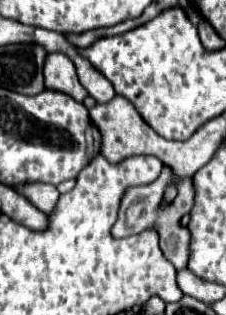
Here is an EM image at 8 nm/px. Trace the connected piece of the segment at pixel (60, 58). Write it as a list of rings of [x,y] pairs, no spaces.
[[[60,52],[48,54],[43,73],[45,73],[45,87],[47,89],[67,93],[79,103],[83,103],[83,99],[87,97],[85,87],[81,87],[81,83],[77,81],[75,65],[65,54]]]

